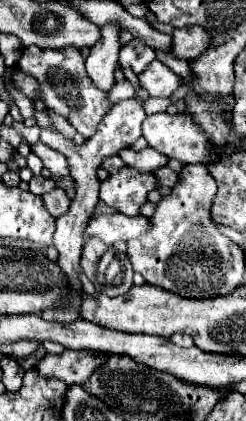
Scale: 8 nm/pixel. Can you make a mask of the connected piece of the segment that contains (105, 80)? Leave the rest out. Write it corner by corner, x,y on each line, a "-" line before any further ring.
104,25
102,27
104,37
90,49
90,55
86,59
86,71
88,77
94,81
94,85
108,93
114,87
114,71
118,67
118,53
120,53
120,41
116,25

